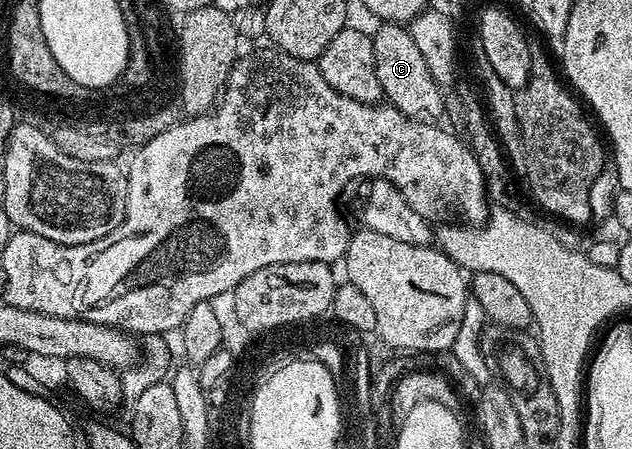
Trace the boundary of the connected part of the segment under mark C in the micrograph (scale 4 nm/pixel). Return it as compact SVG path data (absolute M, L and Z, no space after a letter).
M382 22L376 27L377 31L373 31L371 35L372 47L376 75L379 78L384 100L413 121L438 122L445 109L444 90L435 83L408 28L398 22Z

